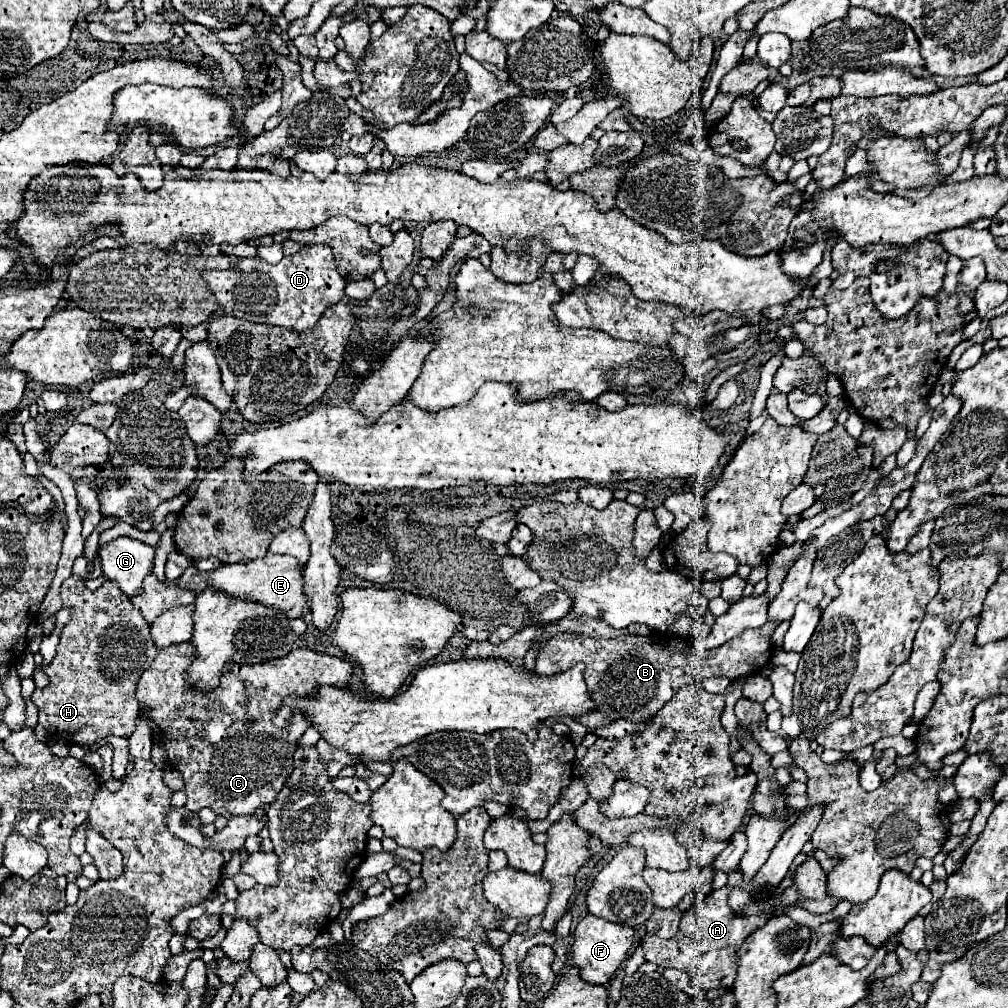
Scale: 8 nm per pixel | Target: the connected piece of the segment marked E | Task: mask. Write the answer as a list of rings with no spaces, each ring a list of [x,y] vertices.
[[[267,554],[257,560],[241,560],[235,564],[221,564],[215,570],[199,572],[193,576],[183,574],[179,582],[175,582],[179,588],[187,588],[191,592],[203,592],[207,588],[219,588],[227,596],[235,596],[241,600],[255,600],[269,608],[279,608],[289,618],[303,618],[305,610],[309,610],[309,602],[303,596],[303,576],[301,566],[291,556],[279,556],[279,554]]]

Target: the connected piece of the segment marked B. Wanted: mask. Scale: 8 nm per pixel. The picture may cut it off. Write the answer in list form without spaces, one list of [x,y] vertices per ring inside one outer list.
[[[765,622],[759,628],[743,630],[739,636],[727,640],[719,648],[711,648],[711,650],[703,650],[703,652],[701,652],[699,644],[685,642],[685,638],[673,636],[669,632],[655,632],[655,634],[651,632],[647,636],[627,634],[627,636],[619,636],[619,638],[613,638],[613,640],[591,638],[591,636],[585,636],[585,634],[575,636],[575,634],[569,634],[569,632],[559,632],[553,638],[549,638],[549,642],[543,648],[539,648],[535,674],[553,676],[553,674],[565,672],[567,668],[575,666],[577,662],[583,662],[585,664],[585,672],[583,672],[585,684],[587,684],[591,700],[595,702],[595,710],[603,712],[611,720],[627,718],[631,722],[645,722],[655,712],[659,712],[675,696],[675,692],[679,692],[679,688],[683,688],[687,684],[699,684],[707,676],[723,676],[723,678],[729,678],[729,680],[737,680],[741,676],[749,676],[749,674],[755,674],[755,672],[763,670],[763,666],[767,666],[769,658],[771,658],[769,638],[771,638],[775,628],[777,628],[775,622]]]

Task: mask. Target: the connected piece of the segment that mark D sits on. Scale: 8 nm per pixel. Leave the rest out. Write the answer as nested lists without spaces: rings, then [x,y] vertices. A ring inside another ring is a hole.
[[[327,244],[303,246],[297,254],[285,256],[279,264],[269,264],[259,256],[241,258],[235,262],[235,268],[223,272],[209,270],[203,272],[203,278],[227,314],[257,324],[291,328],[295,332],[313,328],[321,314],[345,296],[345,278],[337,272],[333,252]]]

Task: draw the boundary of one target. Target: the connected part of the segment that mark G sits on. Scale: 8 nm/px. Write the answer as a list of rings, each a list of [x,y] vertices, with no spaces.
[[[119,536],[99,548],[103,574],[117,582],[127,596],[133,596],[141,590],[143,578],[153,572],[153,558],[153,546],[127,536]]]

